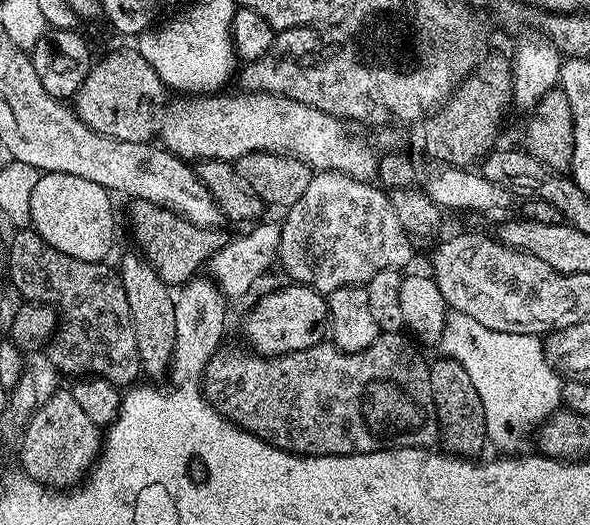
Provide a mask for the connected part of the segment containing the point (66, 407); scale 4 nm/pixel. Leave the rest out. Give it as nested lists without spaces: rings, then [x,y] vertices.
[[[63,387],[59,393],[43,400],[38,408],[30,414],[30,422],[22,430],[17,442],[18,461],[21,472],[39,481],[42,485],[53,487],[59,491],[74,487],[90,472],[93,464],[102,451],[103,430],[78,404],[70,394],[69,388]]]

